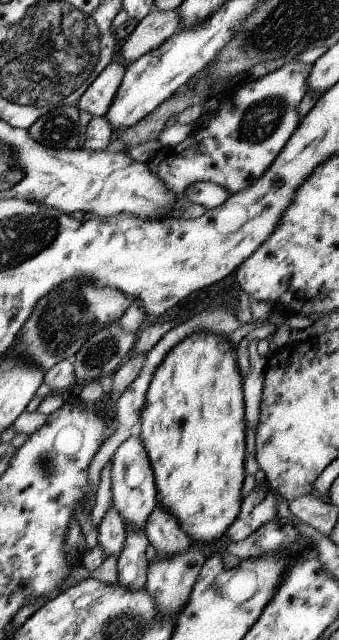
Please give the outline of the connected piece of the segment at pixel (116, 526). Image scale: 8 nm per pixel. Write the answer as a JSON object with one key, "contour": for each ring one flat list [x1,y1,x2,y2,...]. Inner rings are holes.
{"contour":[[111,506,98,527,98,544,103,548,107,557,115,556,118,558,119,554,123,552,125,538,127,538,125,526,121,514,115,510,115,506]]}

